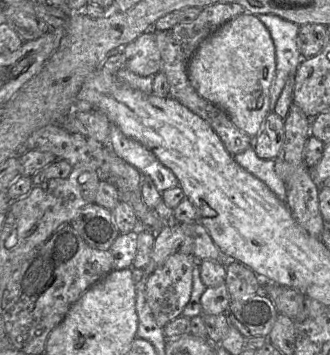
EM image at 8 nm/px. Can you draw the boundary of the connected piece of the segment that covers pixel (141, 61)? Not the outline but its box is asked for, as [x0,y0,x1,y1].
[125,27,161,76]

